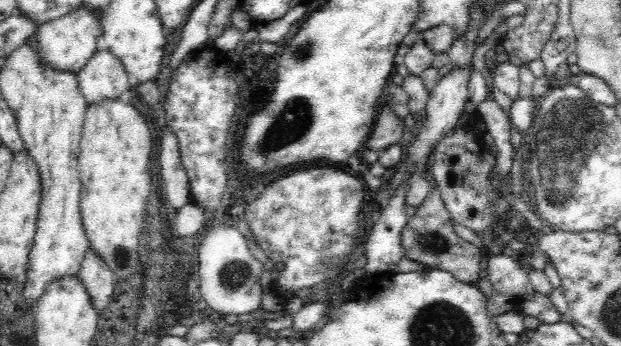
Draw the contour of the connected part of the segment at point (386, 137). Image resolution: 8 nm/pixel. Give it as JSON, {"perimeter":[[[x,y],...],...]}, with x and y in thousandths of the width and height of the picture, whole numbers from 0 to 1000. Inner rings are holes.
{"perimeter":[[[620,303],[601,361],[597,387],[591,402],[593,431],[615,436],[644,413],[654,367],[644,338],[630,309]]]}

